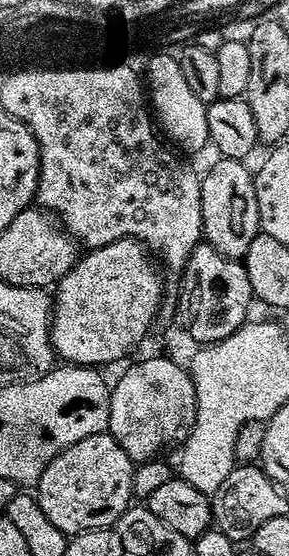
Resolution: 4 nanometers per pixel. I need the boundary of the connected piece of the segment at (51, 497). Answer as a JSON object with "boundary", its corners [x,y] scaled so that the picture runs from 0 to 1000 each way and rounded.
{"boundary":[[[381,779],[294,786],[294,793],[266,793],[266,800],[239,800],[239,808],[183,822],[114,888],[156,930],[235,966],[284,955],[384,951],[457,910],[467,842],[471,835]]]}

